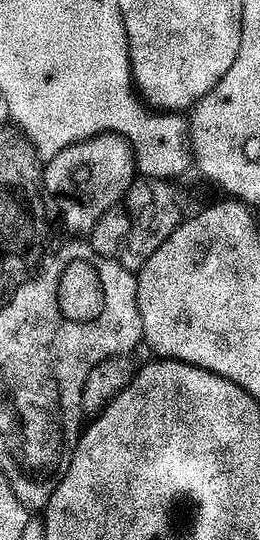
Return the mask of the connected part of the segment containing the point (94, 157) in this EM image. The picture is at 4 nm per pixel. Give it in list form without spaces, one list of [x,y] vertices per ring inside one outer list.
[[[106,133],[63,149],[47,163],[45,187],[50,196],[58,195],[57,207],[73,231],[88,233],[107,209],[126,198],[135,178],[135,148],[124,134]]]

